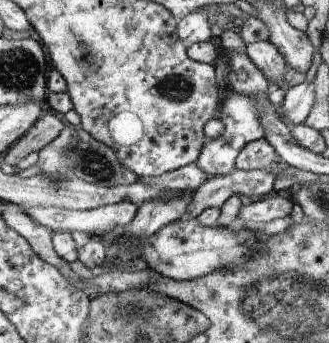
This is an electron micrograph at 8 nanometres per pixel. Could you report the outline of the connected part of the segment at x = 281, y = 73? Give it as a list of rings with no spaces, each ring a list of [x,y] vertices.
[[[269,40],[249,44],[246,46],[246,50],[252,62],[269,81],[276,81],[276,84],[284,81],[287,62]]]

